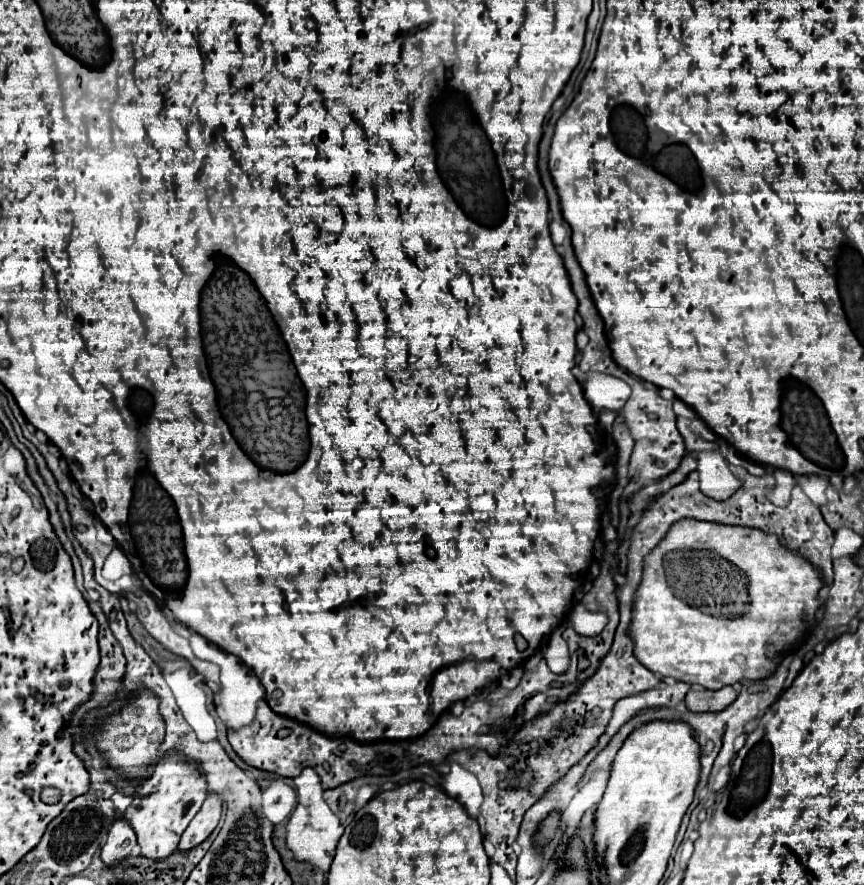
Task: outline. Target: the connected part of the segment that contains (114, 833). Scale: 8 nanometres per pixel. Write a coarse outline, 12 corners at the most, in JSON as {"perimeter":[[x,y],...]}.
{"perimeter":[[120,819],[112,825],[100,859],[108,867],[132,855],[136,835]]}

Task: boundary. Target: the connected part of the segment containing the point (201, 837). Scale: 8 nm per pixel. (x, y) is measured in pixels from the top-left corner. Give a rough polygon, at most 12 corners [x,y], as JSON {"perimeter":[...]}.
{"perimeter":[[210,793],[182,833],[178,851],[188,853],[216,829],[222,799]]}

